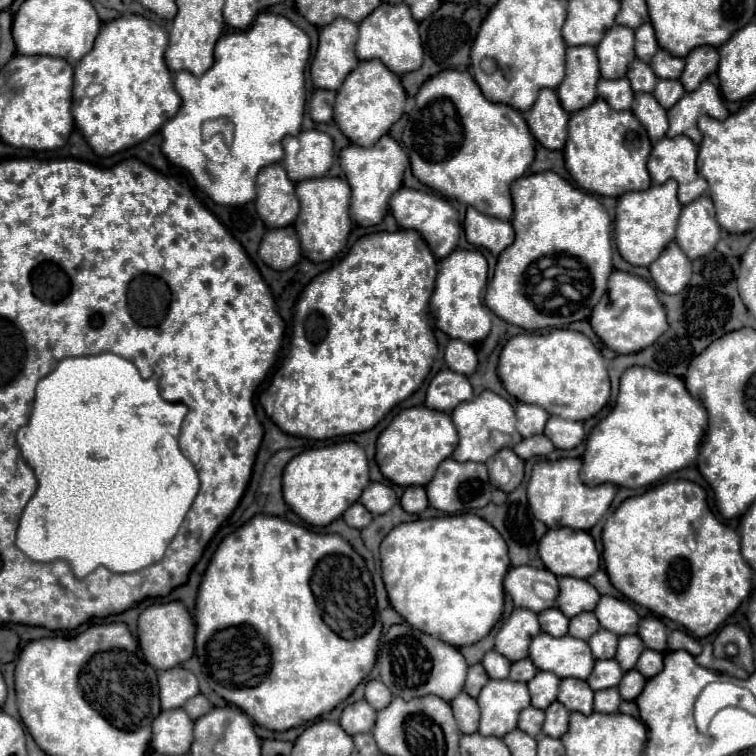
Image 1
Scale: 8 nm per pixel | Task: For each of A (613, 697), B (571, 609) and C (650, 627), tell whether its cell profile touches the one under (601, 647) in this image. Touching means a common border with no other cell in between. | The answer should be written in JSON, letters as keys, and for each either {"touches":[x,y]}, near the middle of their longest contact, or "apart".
{"A":"apart","B":"apart","C":"apart"}

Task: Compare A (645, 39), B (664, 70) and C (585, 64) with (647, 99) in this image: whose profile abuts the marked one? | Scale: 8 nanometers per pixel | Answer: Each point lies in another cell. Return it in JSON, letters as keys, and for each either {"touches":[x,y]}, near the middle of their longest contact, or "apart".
{"A":"apart","B":"apart","C":"apart"}

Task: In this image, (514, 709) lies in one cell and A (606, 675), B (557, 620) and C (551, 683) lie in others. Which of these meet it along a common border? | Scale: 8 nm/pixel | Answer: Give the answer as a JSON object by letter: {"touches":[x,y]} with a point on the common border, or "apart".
{"A":"apart","B":"apart","C":{"touches":[529,694]}}

